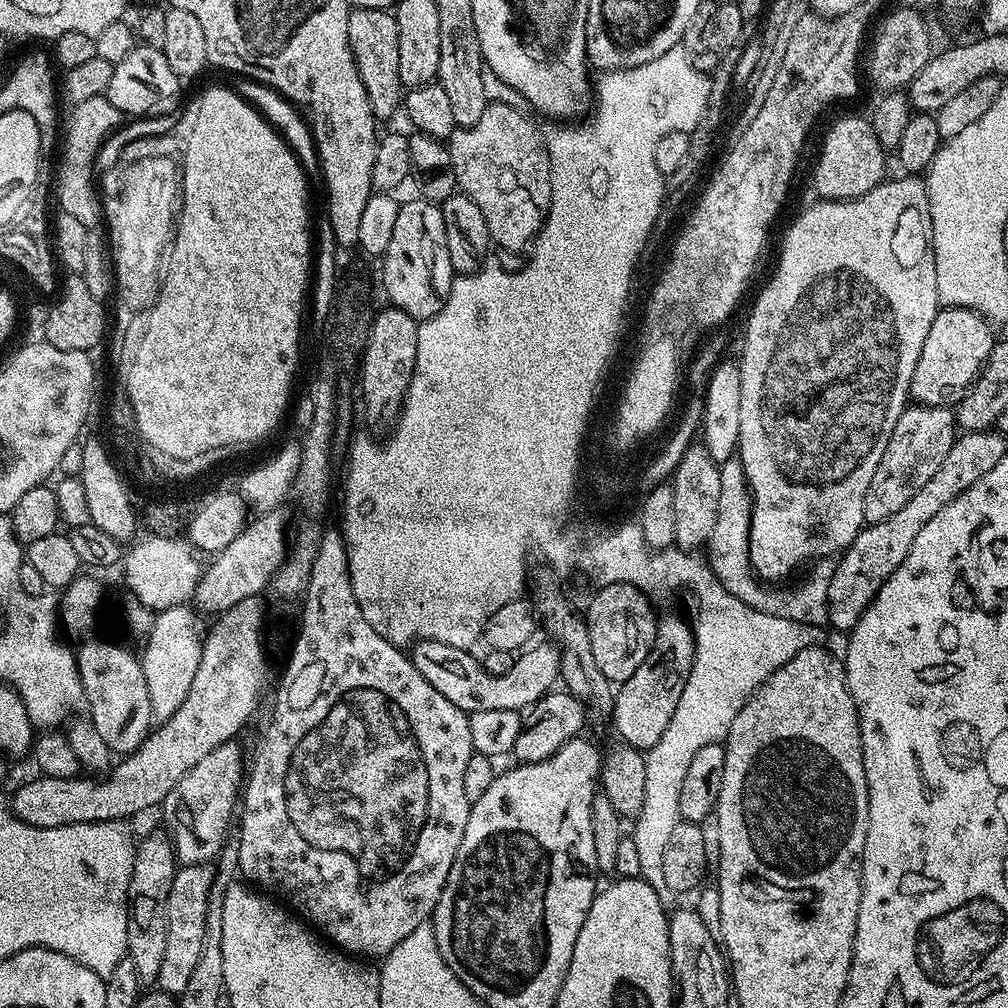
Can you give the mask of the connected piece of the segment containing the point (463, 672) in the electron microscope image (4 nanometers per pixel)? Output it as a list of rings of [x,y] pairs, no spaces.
[[[418,640],[411,645],[412,665],[458,710],[469,714],[478,710],[514,710],[520,712],[536,704],[547,692],[553,691],[560,680],[560,649],[551,642],[533,643],[516,656],[514,666],[506,674],[490,674],[469,649],[450,646],[437,640]]]

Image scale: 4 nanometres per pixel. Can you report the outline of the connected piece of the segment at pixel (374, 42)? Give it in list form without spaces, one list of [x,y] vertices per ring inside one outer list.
[[[352,8],[348,14],[350,50],[366,86],[366,98],[370,98],[372,113],[377,121],[391,118],[402,104],[402,85],[398,78],[398,22],[391,11],[382,8]]]

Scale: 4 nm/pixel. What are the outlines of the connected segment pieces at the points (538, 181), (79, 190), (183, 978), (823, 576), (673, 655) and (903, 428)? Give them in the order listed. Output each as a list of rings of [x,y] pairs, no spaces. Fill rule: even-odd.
[[[512,102],[489,103],[474,126],[457,127],[446,141],[450,162],[454,162],[457,189],[469,196],[478,205],[478,210],[482,210],[491,243],[495,247],[497,244],[501,250],[507,250],[511,244],[517,244],[521,250],[527,249],[537,239],[540,227],[548,216],[548,207],[552,205],[552,167],[541,129],[536,129],[516,107]]]
[[[107,95],[102,96],[95,96],[94,98],[86,98],[86,102],[78,102],[74,105],[74,107],[71,109],[72,113],[68,116],[68,125],[63,125],[62,128],[62,147],[59,149],[58,152],[58,160],[60,156],[60,165],[57,163],[54,168],[54,198],[56,194],[56,200],[58,203],[60,203],[60,206],[58,206],[60,212],[65,212],[66,214],[70,214],[70,218],[78,218],[78,222],[82,222],[82,226],[86,229],[92,230],[97,227],[96,223],[101,223],[102,220],[102,196],[101,193],[98,191],[98,180],[96,177],[96,180],[94,177],[92,177],[92,167],[96,164],[96,155],[100,152],[100,147],[104,144],[104,139],[107,138],[108,135],[111,134],[112,131],[115,130],[116,127],[119,126],[120,120],[122,121],[122,114],[118,110],[118,106],[114,106],[114,102],[110,102],[108,100]]]
[[[211,863],[186,864],[177,871],[174,886],[170,886],[170,906],[166,906],[166,954],[162,970],[158,970],[155,987],[179,997],[190,982],[190,974],[202,954],[202,938],[206,934],[208,899],[214,883],[214,868]]]
[[[733,458],[721,465],[719,477],[722,493],[718,502],[718,519],[706,545],[706,559],[715,576],[722,582],[723,588],[740,601],[746,602],[752,609],[760,610],[764,614],[825,627],[828,624],[829,584],[836,569],[836,560],[819,559],[802,586],[794,590],[764,586],[766,584],[755,574],[750,559],[752,495],[748,489],[744,467],[739,459]]]
[[[680,616],[659,617],[656,626],[656,637],[650,654],[646,654],[646,662],[630,674],[624,684],[619,685],[614,696],[610,713],[612,724],[621,741],[634,748],[647,750],[662,738],[666,726],[670,726],[670,718],[674,718],[674,710],[678,706],[678,698],[682,698],[682,686],[686,686],[686,678],[690,678],[690,666],[694,666],[696,653],[696,634],[691,623],[688,624]]]
[[[918,403],[905,407],[890,434],[890,442],[886,442],[886,454],[882,454],[882,462],[878,462],[874,478],[870,478],[865,521],[870,524],[882,522],[882,518],[890,518],[890,514],[902,510],[902,506],[906,506],[906,502],[910,502],[910,498],[914,498],[914,494],[918,494],[922,485],[937,472],[938,466],[942,466],[957,435],[958,425],[952,408],[931,408]]]

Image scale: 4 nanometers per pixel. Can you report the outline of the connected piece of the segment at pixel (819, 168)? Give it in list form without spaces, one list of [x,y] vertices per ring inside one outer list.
[[[844,116],[824,136],[820,157],[816,160],[816,173],[812,180],[816,183],[817,197],[825,200],[853,200],[856,196],[874,190],[885,179],[884,156],[886,150],[874,134],[871,123],[860,116]]]

